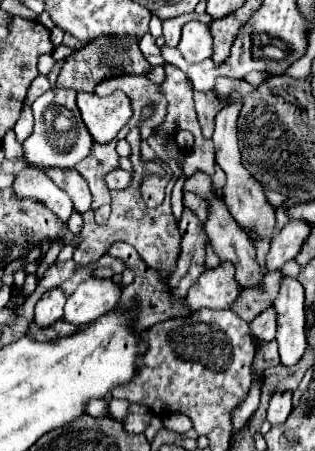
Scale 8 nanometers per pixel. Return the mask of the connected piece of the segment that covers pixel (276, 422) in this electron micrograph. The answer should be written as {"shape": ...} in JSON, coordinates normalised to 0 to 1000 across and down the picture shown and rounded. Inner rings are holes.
{"shape":[[[879,869],[848,905],[848,931],[860,945],[892,945],[917,918],[930,909],[930,891],[924,891],[924,869]]]}

